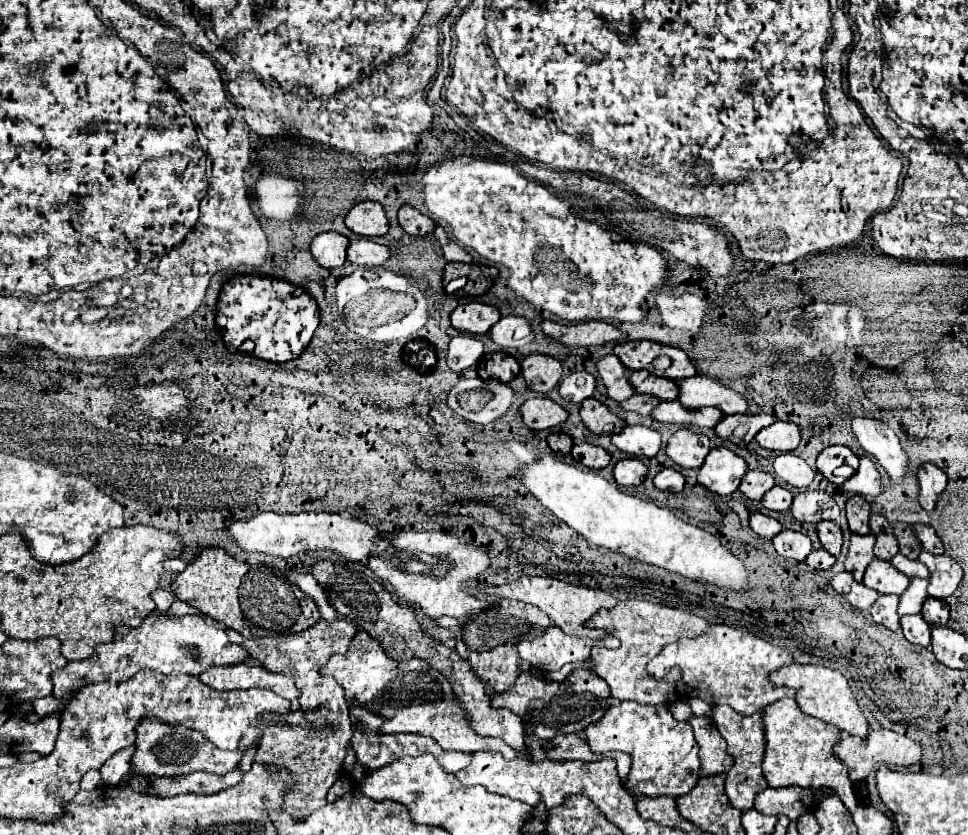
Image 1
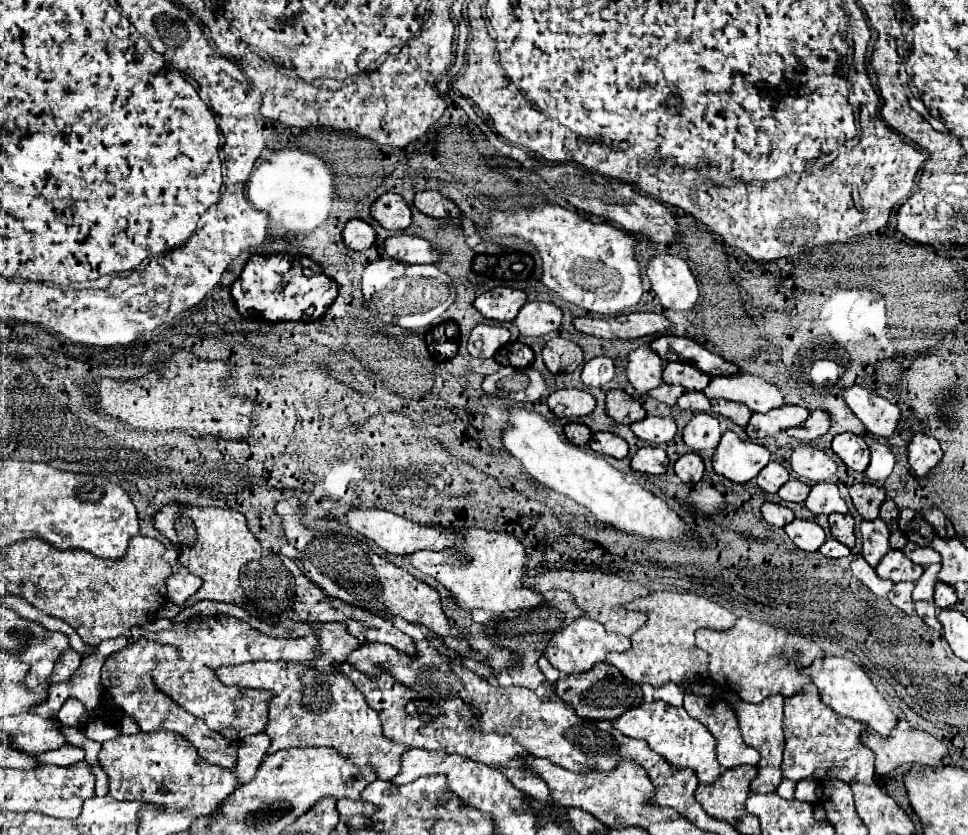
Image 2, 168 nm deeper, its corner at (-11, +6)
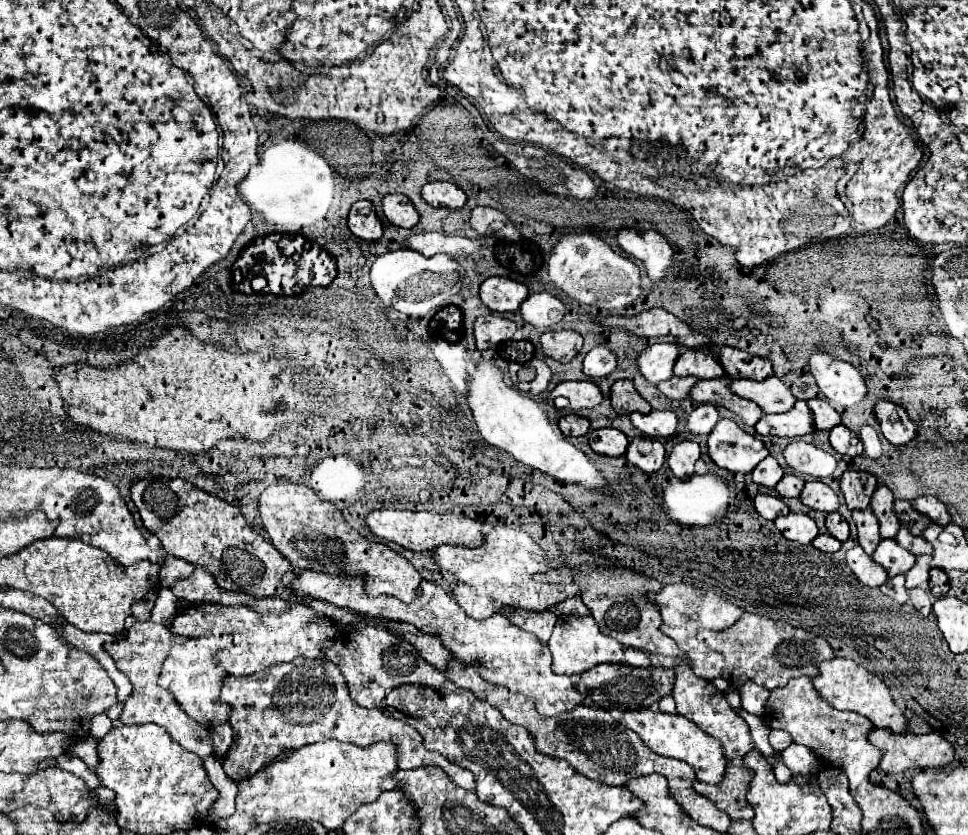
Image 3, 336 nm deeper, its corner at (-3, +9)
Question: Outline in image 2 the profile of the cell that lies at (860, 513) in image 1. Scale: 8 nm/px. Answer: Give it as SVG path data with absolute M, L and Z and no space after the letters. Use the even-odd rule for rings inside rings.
M857 483L849 489L849 495L853 499L853 505L857 509L857 513L867 519L873 521L879 517L879 507L885 501L885 491L883 487L877 485L869 485L869 483Z

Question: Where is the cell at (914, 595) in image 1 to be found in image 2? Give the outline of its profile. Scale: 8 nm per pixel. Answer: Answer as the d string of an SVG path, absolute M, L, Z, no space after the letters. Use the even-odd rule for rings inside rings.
M939 565L925 567L925 573L915 583L915 591L913 591L913 599L915 601L929 601L929 603L933 603L933 589L935 589L935 583L937 583L939 569L941 569Z

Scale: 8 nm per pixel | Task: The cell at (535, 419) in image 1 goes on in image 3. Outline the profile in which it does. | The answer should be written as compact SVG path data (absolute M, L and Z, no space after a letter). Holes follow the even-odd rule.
M583 380L583 382L561 382L549 392L549 400L565 396L569 398L569 408L571 410L581 410L581 408L595 408L603 402L603 392L599 384L593 380Z

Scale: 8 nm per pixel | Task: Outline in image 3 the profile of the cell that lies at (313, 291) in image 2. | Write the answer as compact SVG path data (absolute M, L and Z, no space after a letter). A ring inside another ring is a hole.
M267 234L257 240L253 240L237 258L233 264L233 282L239 292L247 292L251 288L251 278L265 276L267 288L265 292L271 294L285 294L285 296L297 296L301 294L309 284L313 286L329 286L337 276L337 264L333 256L327 252L321 252L317 244L309 244L307 238L291 236L291 234Z

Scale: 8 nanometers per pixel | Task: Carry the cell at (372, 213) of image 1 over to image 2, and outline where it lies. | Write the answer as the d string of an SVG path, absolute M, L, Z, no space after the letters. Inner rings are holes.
M385 193L371 205L371 217L391 231L403 231L411 223L411 209L401 195Z

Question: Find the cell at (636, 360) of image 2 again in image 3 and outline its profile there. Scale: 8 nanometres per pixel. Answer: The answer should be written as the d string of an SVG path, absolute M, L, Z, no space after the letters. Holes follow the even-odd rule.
M677 342L653 344L641 352L637 366L649 382L657 384L673 376L673 364L679 354L681 354L681 348Z

